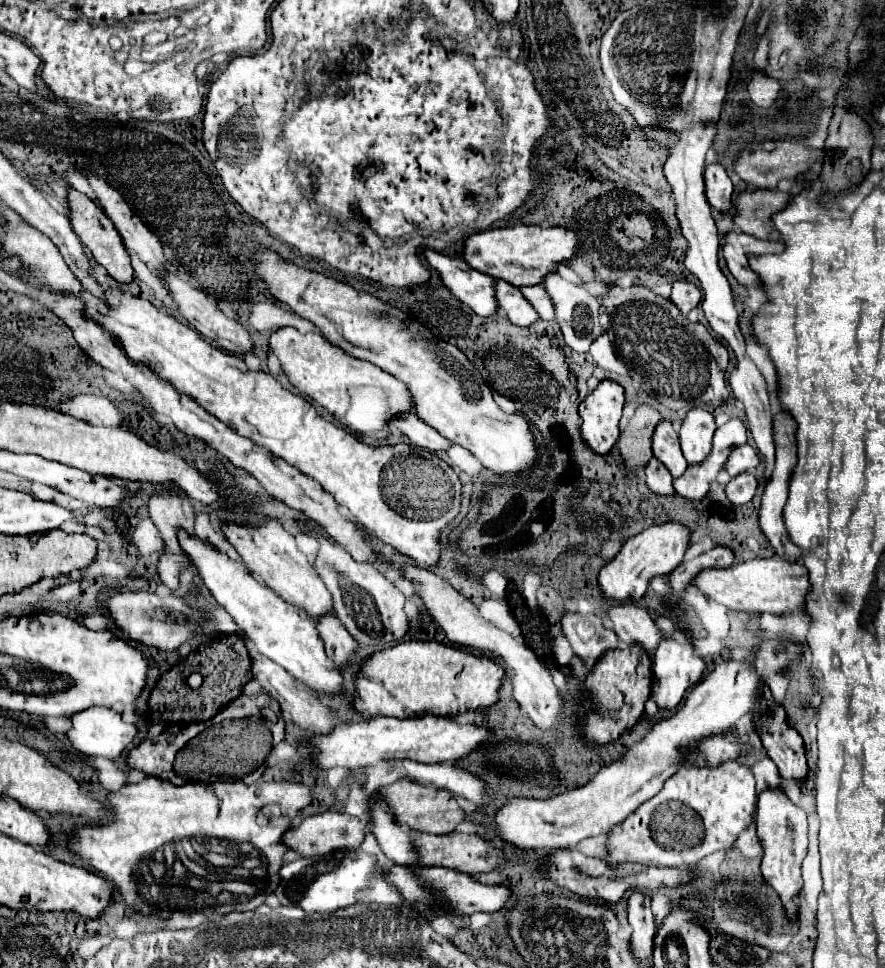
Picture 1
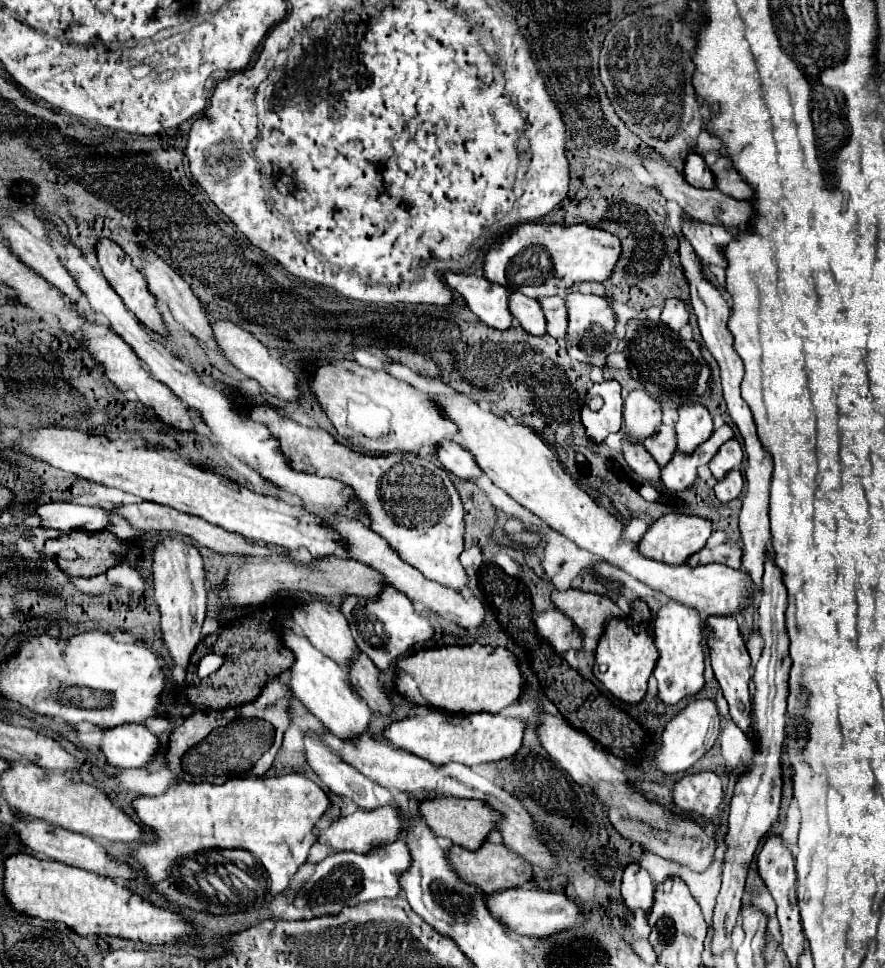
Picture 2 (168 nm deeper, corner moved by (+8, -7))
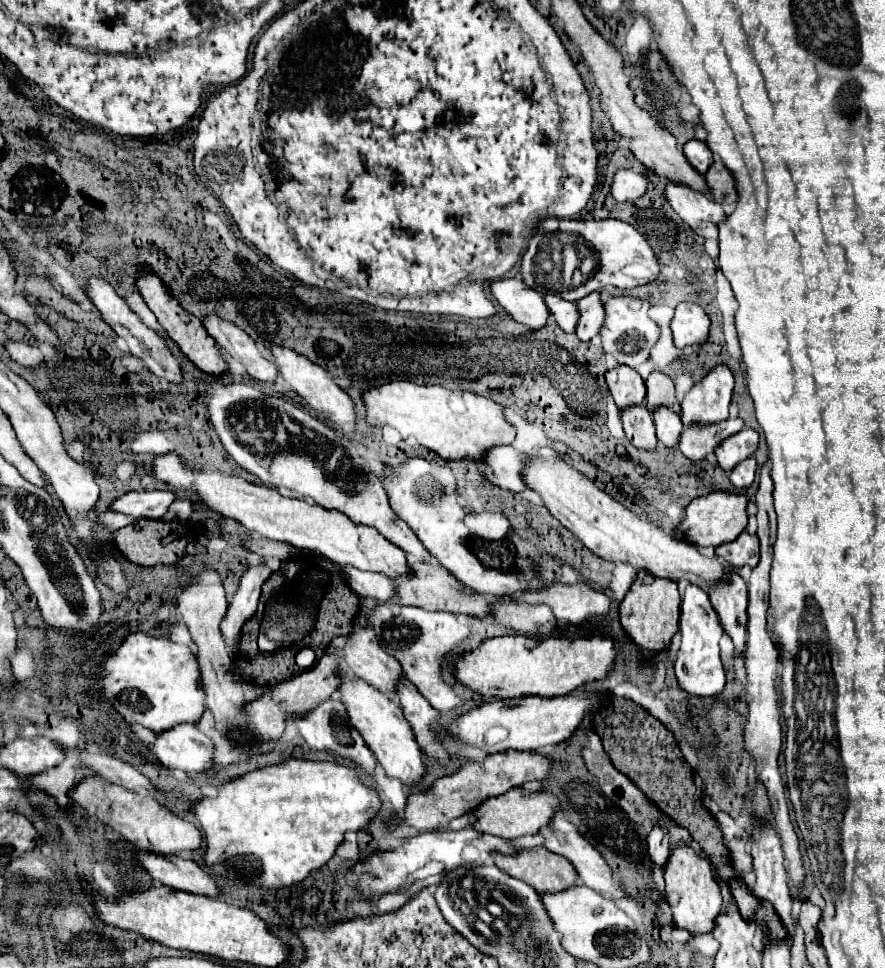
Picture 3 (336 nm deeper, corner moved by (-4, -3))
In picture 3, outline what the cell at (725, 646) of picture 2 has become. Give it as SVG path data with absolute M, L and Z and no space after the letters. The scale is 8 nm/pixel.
M734 567L728 569L728 583L708 589L712 607L716 609L726 633L732 637L736 649L744 649L746 643L746 607L748 607L748 589L744 579L736 573Z

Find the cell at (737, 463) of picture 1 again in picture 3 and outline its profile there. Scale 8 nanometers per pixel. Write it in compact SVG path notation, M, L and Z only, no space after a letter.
M744 427L736 435L730 435L728 439L724 439L724 443L720 443L720 447L716 447L714 453L720 467L724 471L732 471L734 465L752 457L756 447L758 447L758 433L750 427Z

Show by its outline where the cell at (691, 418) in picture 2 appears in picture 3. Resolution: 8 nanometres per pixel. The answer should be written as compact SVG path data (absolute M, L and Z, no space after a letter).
M726 365L712 367L708 375L686 393L682 401L682 423L720 423L728 419L732 389L732 371Z

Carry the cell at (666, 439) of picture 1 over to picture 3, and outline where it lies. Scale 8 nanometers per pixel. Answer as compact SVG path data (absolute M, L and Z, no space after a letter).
M658 407L652 411L654 423L656 423L656 435L666 447L674 447L680 439L680 433L684 429L678 413L672 413L668 407Z

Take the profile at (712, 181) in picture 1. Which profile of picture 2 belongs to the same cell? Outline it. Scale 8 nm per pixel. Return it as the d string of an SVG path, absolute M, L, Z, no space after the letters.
M688 153L686 155L684 177L688 179L688 183L692 183L692 187L714 189L714 183L716 183L716 181L712 181L710 167L704 163L704 159L698 153Z

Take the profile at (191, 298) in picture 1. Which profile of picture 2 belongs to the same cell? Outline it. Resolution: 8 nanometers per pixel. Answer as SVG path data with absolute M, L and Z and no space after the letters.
M212 321L212 331L214 331L214 339L216 339L216 345L220 347L220 351L226 355L226 359L238 367L246 377L252 377L252 379L258 379L258 383L274 397L280 397L280 399L286 399L286 401L296 401L300 391L296 389L296 381L298 381L298 375L290 369L286 369L276 357L272 357L268 353L268 349L256 339L252 337L248 331L244 331L242 327L230 323L230 321Z

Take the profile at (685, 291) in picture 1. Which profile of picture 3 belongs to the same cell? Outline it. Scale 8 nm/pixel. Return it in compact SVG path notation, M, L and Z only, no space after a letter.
M680 303L670 321L674 345L684 349L688 345L702 345L710 335L710 317L696 303Z

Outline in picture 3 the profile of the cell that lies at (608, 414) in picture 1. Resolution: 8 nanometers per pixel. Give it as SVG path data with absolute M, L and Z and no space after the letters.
M618 365L616 369L606 371L606 381L612 391L612 397L620 409L628 405L640 405L646 397L644 381L632 367Z

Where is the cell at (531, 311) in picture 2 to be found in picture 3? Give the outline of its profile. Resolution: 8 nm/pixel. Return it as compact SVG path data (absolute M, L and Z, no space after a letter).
M546 295L546 303L548 303L548 309L550 309L552 317L562 327L562 331L566 331L566 333L576 331L576 323L580 319L576 301L566 301L558 295Z

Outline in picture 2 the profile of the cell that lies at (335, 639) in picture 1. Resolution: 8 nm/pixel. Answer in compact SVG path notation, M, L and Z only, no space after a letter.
M364 653L356 655L356 659L352 659L352 667L348 667L346 671L352 687L360 693L362 699L366 699L372 711L380 711L380 713L392 711L390 695L380 683L380 671Z

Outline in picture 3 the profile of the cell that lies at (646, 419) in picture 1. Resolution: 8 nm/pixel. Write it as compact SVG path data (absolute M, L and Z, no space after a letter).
M654 371L650 373L650 377L646 379L646 401L650 409L656 409L660 405L670 407L672 411L680 413L680 401L676 399L676 389L674 389L674 381L662 373L662 371Z

